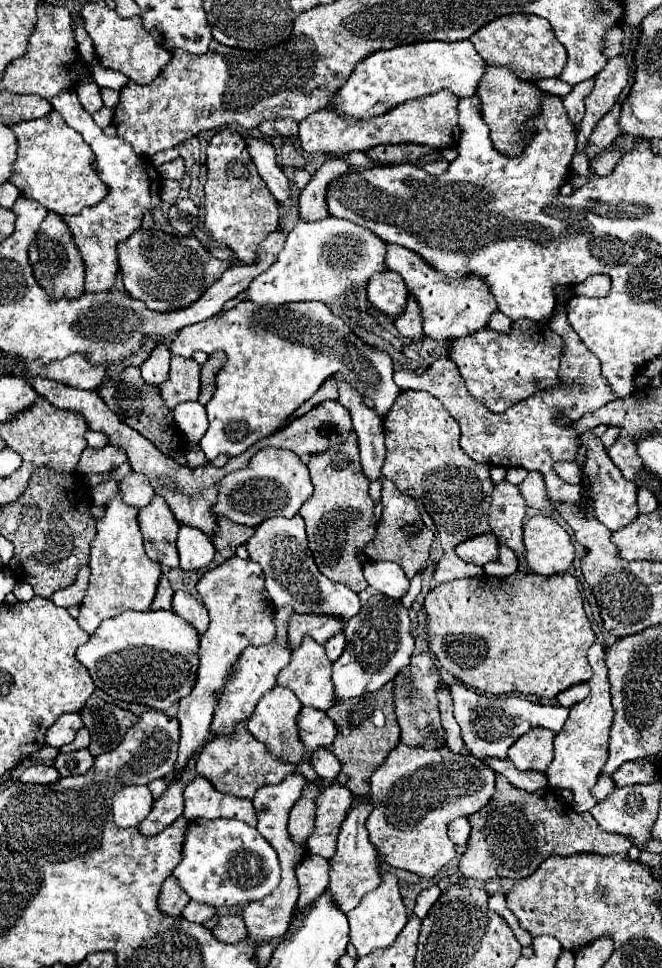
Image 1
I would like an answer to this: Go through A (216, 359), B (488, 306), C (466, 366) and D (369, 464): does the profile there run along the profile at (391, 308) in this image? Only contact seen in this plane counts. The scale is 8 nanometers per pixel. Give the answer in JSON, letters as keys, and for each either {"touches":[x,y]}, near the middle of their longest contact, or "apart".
{"A":"apart","B":{"touches":[401,278]},"C":"apart","D":"apart"}

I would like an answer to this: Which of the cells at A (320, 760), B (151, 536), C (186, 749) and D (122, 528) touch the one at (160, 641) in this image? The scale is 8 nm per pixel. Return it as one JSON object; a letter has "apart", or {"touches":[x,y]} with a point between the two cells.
{"A":"apart","B":"apart","C":{"touches":[197,670]},"D":{"touches":[117,615]}}

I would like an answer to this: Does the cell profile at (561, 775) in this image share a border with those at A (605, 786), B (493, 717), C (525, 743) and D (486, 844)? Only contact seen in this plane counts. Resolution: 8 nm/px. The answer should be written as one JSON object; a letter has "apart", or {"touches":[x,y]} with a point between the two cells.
{"A":{"touches":[593,787]},"B":{"touches":[564,722]},"C":{"touches":[553,753]},"D":{"touches":[577,811]}}

